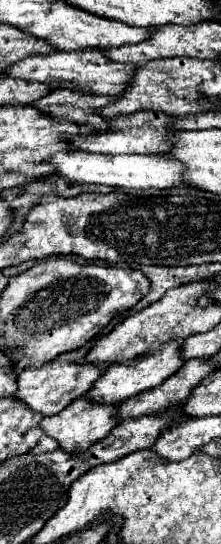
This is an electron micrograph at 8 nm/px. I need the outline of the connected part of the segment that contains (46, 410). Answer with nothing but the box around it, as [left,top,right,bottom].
[16,360,102,416]

